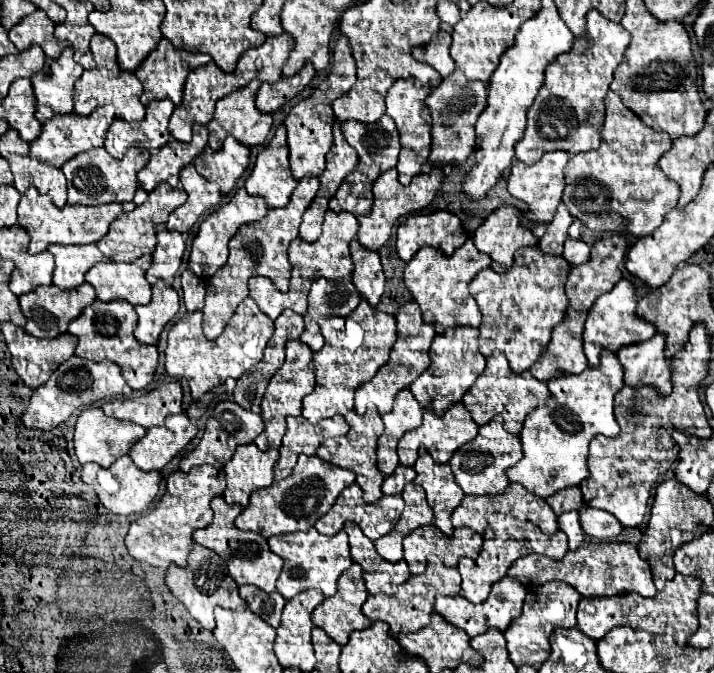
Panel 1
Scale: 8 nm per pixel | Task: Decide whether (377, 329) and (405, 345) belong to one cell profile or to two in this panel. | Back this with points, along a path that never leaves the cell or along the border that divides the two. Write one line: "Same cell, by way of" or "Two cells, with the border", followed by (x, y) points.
Two cells, with the border (355, 408), (355, 391), (364, 382), (372, 379), (386, 362), (389, 362), (390, 352), (398, 337), (397, 318), (395, 315)

